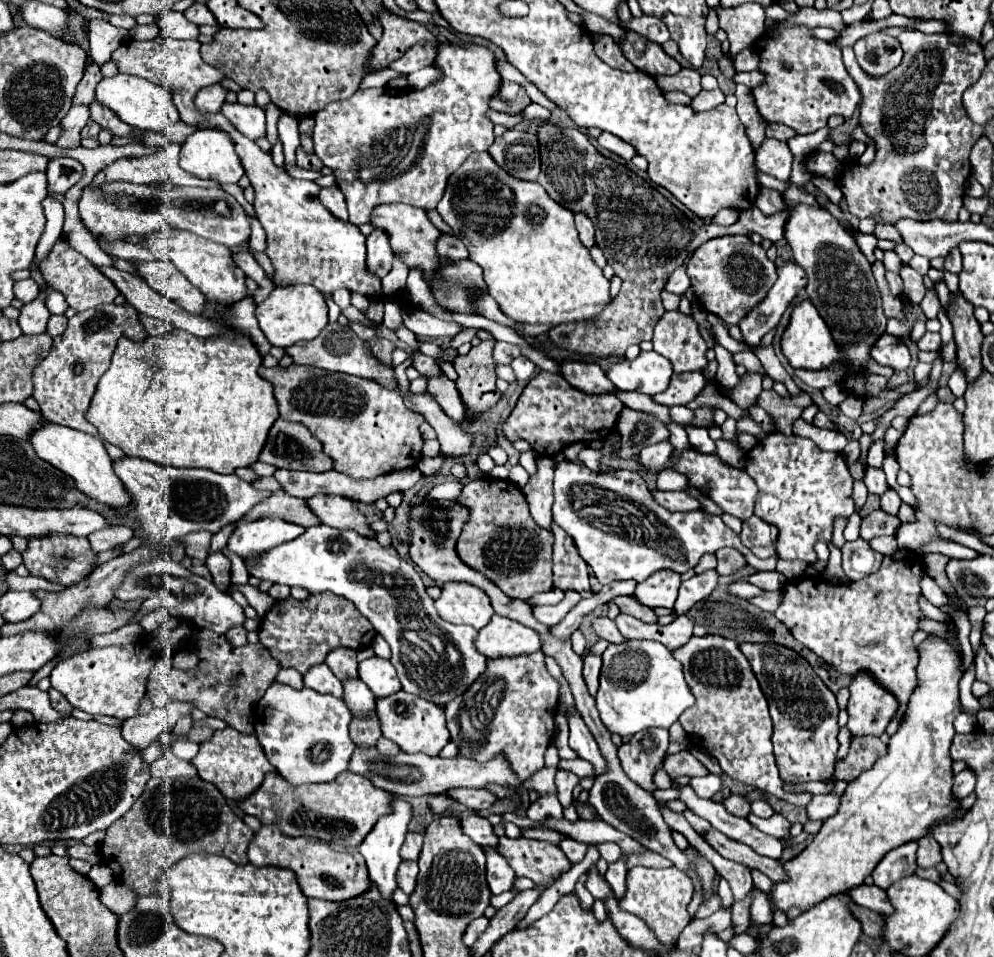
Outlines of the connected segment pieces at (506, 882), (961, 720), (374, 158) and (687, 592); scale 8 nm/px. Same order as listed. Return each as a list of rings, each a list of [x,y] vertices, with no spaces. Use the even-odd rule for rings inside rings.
[[[487,850],[487,884],[491,888],[491,894],[503,894],[511,890],[513,880],[515,872],[507,860],[501,854],[495,854],[495,850]]]
[[[961,712],[954,722],[956,733],[964,734],[976,730],[978,722],[976,717]]]
[[[441,44],[439,58],[435,66],[443,70],[443,78],[435,86],[427,86],[425,90],[396,90],[384,88],[377,94],[377,88],[367,88],[355,92],[347,100],[331,102],[323,110],[315,112],[315,154],[323,160],[327,168],[333,170],[339,190],[345,196],[349,222],[353,226],[367,224],[369,212],[383,202],[405,202],[423,210],[433,210],[443,196],[447,186],[447,178],[453,170],[467,160],[471,152],[487,150],[493,142],[493,122],[485,116],[489,110],[489,100],[499,90],[501,76],[493,64],[495,56],[491,50],[475,44],[467,44],[467,48],[459,48],[455,44]],[[363,168],[369,168],[373,174],[371,180],[363,182]]]
[[[709,570],[705,574],[699,574],[699,576],[693,576],[691,580],[683,582],[681,588],[679,588],[679,598],[675,602],[675,612],[681,616],[681,614],[687,614],[697,602],[705,600],[713,588],[717,586],[717,572],[715,570]]]

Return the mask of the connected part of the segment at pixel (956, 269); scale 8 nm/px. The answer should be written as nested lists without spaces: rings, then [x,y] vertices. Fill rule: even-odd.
[[[953,250],[953,252],[945,258],[943,270],[945,270],[945,272],[953,272],[953,274],[959,274],[959,272],[961,272],[961,252],[959,252],[959,250]]]

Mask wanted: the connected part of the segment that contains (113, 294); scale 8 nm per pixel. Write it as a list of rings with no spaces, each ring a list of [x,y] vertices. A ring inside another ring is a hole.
[[[59,238],[55,242],[49,256],[39,264],[39,270],[41,270],[43,278],[47,280],[47,284],[53,290],[61,292],[65,296],[65,300],[69,302],[69,306],[75,308],[77,312],[95,308],[99,304],[111,304],[119,294],[117,286],[107,276],[103,276],[101,270],[97,266],[93,266],[83,254],[73,250],[65,238]]]

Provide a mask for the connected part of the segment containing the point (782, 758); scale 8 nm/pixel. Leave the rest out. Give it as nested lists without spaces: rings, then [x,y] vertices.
[[[741,644],[759,686],[769,702],[773,718],[773,748],[783,782],[827,780],[835,768],[837,756],[837,700],[835,694],[821,682],[813,668],[797,652],[779,644]]]

